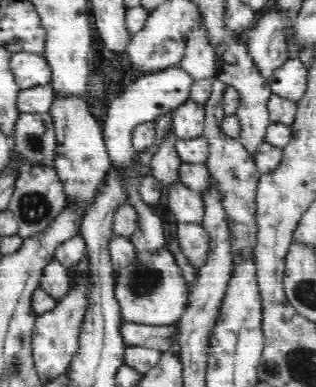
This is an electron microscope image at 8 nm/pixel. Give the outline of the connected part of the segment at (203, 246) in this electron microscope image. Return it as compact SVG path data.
M176 222L175 237L179 240L181 251L187 253L189 262L199 269L207 261L210 251L210 236L202 224L195 222Z

